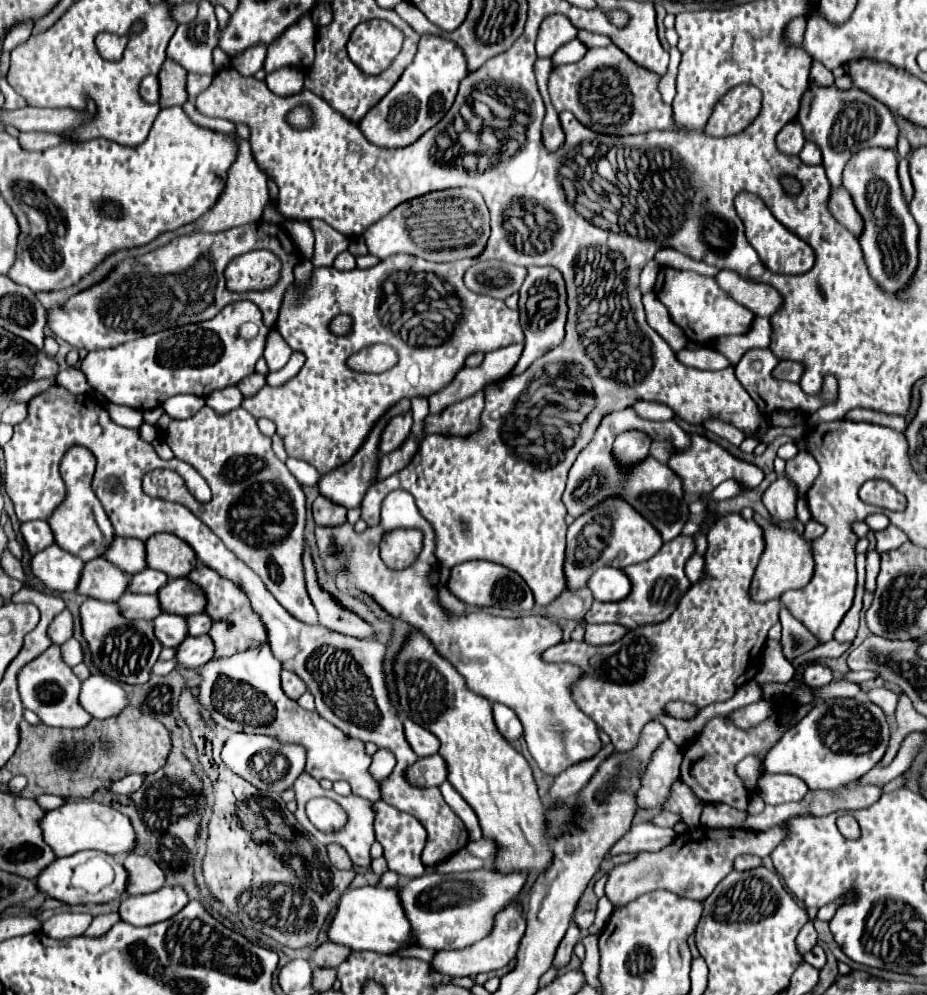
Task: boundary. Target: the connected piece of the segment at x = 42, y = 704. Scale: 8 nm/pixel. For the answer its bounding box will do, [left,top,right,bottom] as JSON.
[19,645,93,729]

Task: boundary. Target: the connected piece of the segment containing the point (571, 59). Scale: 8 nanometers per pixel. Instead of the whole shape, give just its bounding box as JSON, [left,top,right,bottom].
[553,39,587,65]

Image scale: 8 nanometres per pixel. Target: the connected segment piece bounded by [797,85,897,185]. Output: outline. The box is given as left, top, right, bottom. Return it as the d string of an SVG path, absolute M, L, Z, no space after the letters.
M811 85L805 93L803 107L807 105L807 113L799 113L797 119L803 125L805 139L813 141L821 153L823 153L823 167L827 173L827 179L833 185L841 185L841 171L847 163L847 159L863 149L863 147L885 147L895 149L897 147L897 123L889 109L881 107L877 99L867 95L861 89L847 89L841 91L835 85L833 87L817 87Z

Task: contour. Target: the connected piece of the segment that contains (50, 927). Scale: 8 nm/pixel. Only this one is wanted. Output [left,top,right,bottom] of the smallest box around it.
[43,912,93,940]

